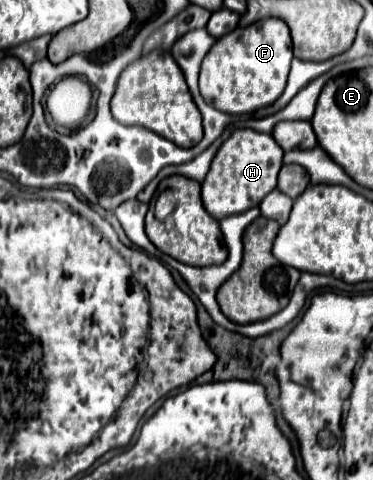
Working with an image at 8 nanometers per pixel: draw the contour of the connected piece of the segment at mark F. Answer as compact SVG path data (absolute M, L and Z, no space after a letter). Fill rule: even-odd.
M261 19L249 27L237 27L215 41L213 51L205 55L199 75L203 99L225 113L251 113L275 103L285 89L293 59L289 27L281 19Z

